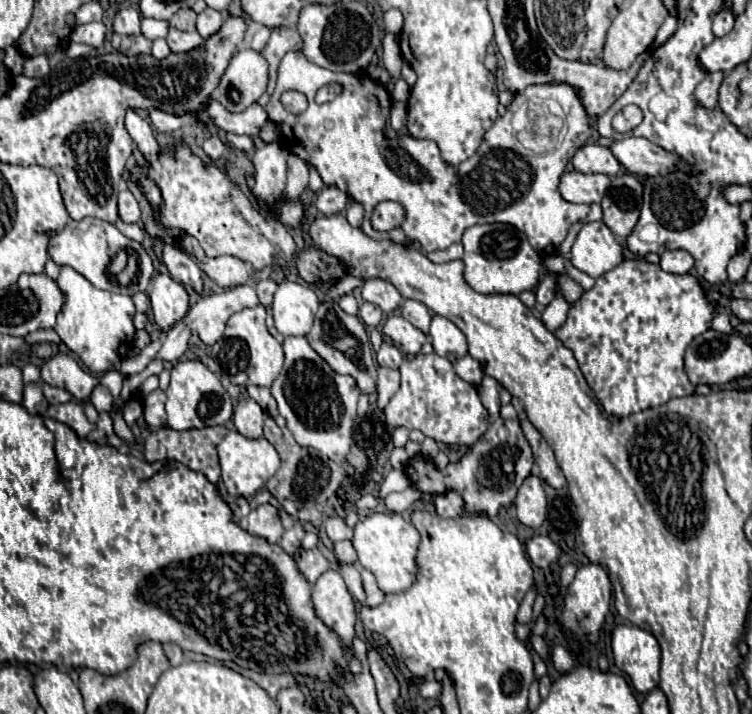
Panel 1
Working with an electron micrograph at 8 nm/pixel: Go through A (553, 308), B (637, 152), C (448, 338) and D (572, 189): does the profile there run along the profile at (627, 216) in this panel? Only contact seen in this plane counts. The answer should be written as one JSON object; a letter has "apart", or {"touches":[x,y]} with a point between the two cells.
{"A":"apart","B":{"touches":[634,174]},"C":"apart","D":{"touches":[606,190]}}

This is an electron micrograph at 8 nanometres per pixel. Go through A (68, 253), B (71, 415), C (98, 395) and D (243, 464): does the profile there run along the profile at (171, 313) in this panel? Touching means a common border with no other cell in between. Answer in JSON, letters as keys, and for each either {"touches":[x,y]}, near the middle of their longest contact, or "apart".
{"A":{"touches":[149,281]},"B":"apart","C":"apart","D":"apart"}

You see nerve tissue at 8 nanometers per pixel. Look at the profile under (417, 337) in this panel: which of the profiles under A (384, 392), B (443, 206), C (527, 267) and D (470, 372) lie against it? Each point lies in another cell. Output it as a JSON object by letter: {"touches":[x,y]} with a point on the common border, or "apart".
{"A":"apart","B":"apart","C":"apart","D":"apart"}

